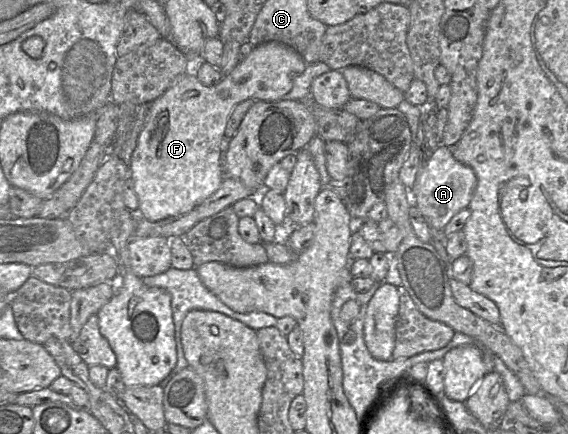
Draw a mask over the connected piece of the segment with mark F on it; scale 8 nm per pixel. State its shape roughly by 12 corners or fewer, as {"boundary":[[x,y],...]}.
{"boundary":[[277,41],[219,83],[188,72],[152,101],[129,164],[135,215],[185,214],[224,178],[233,108],[304,72]]}

